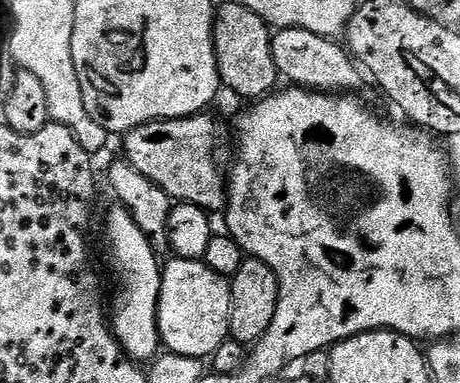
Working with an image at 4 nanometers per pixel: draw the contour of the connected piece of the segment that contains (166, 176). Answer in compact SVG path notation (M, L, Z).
M209 113L148 122L126 132L122 142L127 153L126 162L159 185L174 202L199 205L210 213L225 209L227 181L217 161L221 127Z

